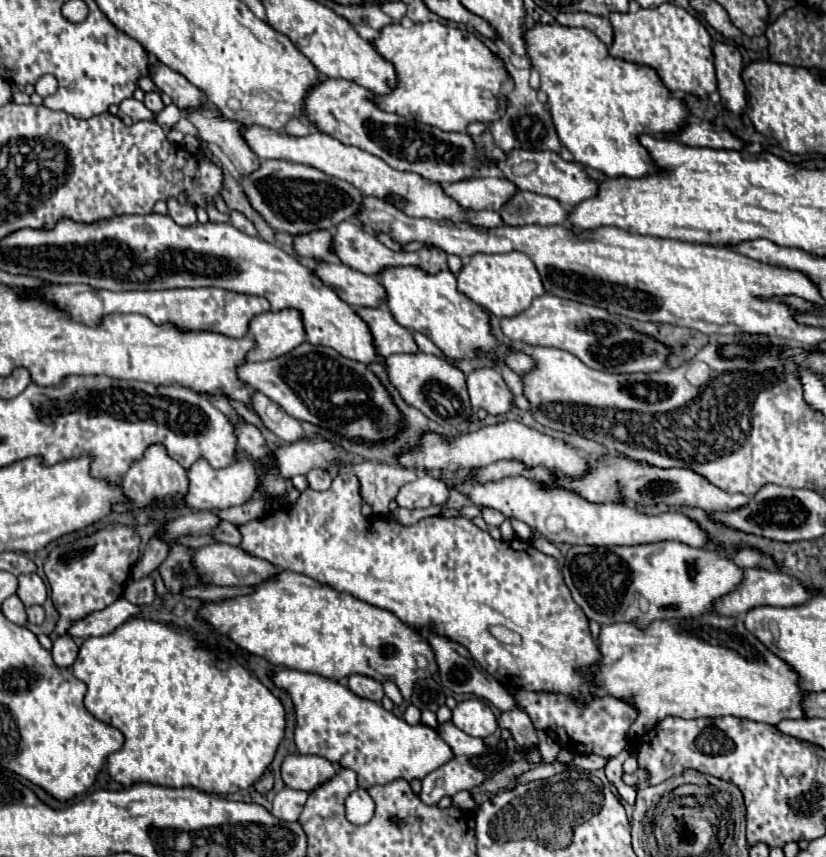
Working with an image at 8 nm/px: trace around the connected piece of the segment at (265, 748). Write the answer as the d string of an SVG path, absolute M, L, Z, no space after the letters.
M130 619L104 637L88 637L72 671L88 687L84 707L124 735L122 749L106 759L110 777L124 787L142 779L164 787L192 785L200 791L230 795L262 777L284 737L282 703L242 663L218 649L204 647L190 633L156 621Z

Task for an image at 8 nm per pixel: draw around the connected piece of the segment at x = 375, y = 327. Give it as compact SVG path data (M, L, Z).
M360 307L356 313L368 325L376 355L388 357L392 353L414 353L418 345L406 327L402 327L384 307Z

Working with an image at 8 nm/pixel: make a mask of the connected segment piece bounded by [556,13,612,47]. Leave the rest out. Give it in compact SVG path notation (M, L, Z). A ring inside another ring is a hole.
M560 13L556 17L556 21L560 25L568 25L568 27L584 27L588 31L592 31L598 39L604 41L604 45L612 45L612 25L606 17L598 17L598 15L590 15L590 13Z

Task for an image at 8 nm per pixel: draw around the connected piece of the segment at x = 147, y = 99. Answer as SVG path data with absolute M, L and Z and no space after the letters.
M150 91L150 93L144 93L144 105L154 111L154 113L160 113L164 109L164 103L160 99L160 93L158 91Z

